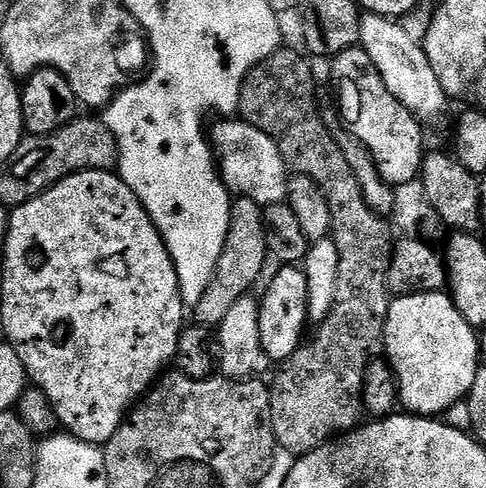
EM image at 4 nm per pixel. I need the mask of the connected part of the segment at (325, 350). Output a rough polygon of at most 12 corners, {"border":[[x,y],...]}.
{"border":[[284,46],[238,112],[321,188],[338,290],[270,384],[299,458],[351,432],[384,347],[394,232],[320,120],[311,66]]}

